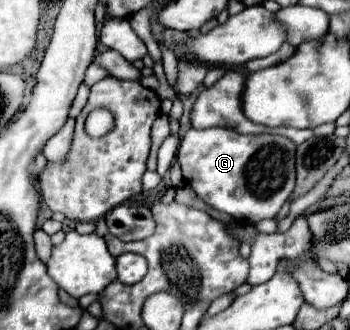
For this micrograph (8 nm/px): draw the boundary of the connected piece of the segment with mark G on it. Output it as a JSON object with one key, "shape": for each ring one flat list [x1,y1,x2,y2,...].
{"shape":[[190,128,180,142,176,158,182,166,186,184,190,184,206,204,238,220,248,220,250,224,256,224,264,218,276,218,278,210,292,194,296,174,294,150,296,150,294,142,278,134,240,134,230,128,206,128,206,130]]}

